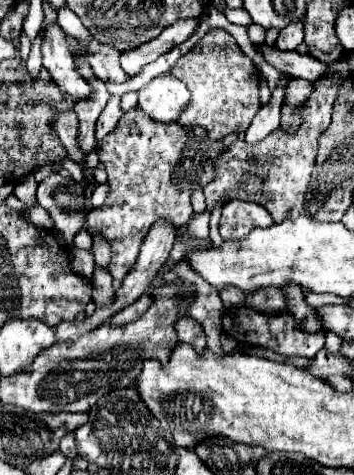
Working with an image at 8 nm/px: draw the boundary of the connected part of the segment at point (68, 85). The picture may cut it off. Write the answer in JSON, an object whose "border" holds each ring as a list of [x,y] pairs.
{"border":[[[57,23],[45,31],[43,67],[49,71],[59,91],[67,93],[73,99],[73,103],[95,99],[95,91],[89,85],[89,81],[77,73],[73,55],[65,43],[65,33]]]}

